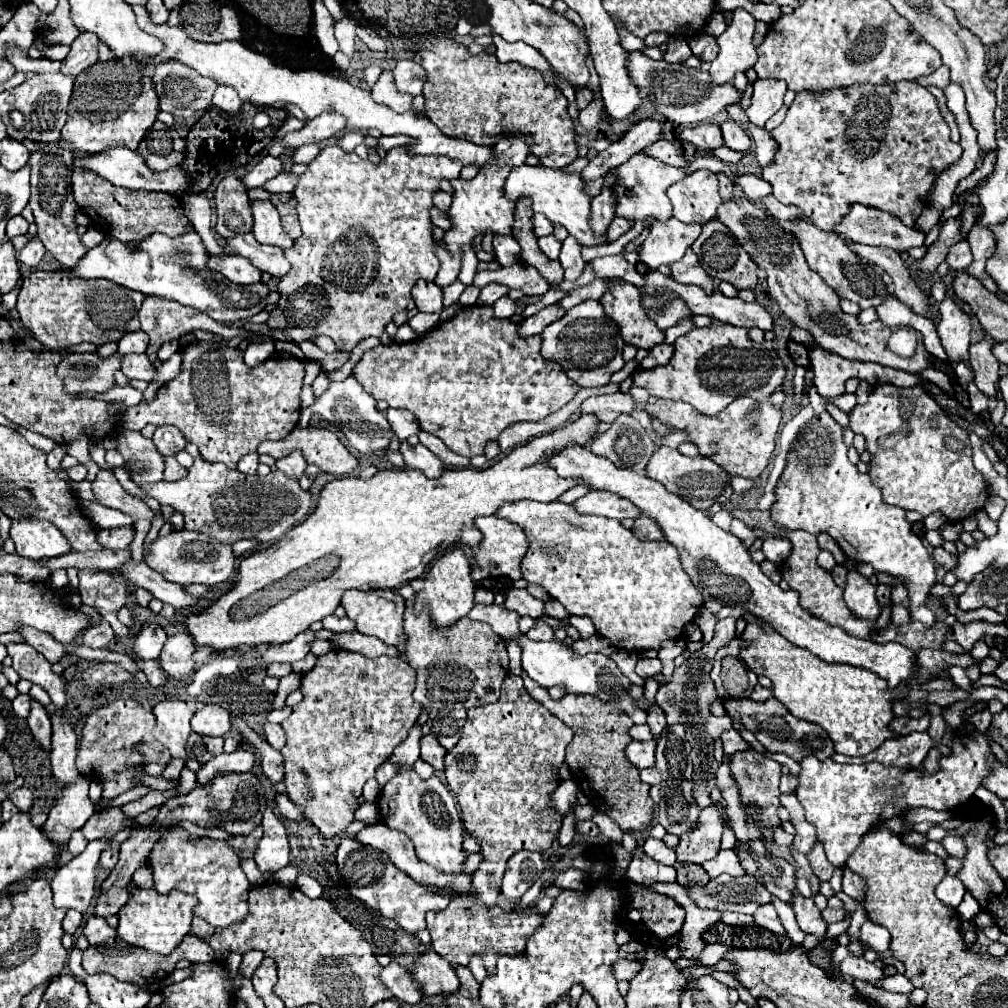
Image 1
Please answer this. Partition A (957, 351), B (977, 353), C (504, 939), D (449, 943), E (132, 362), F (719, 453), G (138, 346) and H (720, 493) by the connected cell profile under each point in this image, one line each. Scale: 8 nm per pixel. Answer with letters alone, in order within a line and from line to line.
A
B
C D
E
F
G
H

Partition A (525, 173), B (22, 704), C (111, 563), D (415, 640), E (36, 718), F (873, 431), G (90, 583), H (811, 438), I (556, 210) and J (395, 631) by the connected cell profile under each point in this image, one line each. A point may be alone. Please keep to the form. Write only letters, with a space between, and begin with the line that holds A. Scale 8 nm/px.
A I
B
C
D
E
F
G
H
J

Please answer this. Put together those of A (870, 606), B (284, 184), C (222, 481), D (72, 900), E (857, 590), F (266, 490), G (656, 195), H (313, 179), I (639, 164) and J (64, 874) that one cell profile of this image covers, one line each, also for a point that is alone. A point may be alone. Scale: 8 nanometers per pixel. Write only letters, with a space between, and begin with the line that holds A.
A E
B
C F
D J
G I
H

